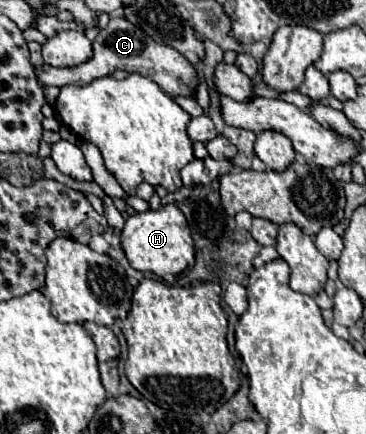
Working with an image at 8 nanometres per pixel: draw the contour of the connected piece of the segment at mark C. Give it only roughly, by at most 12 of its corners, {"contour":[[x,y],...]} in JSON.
{"contour":[[111,18],[91,60],[45,64],[45,86],[85,86],[115,70],[193,96],[195,68],[125,18]]}

